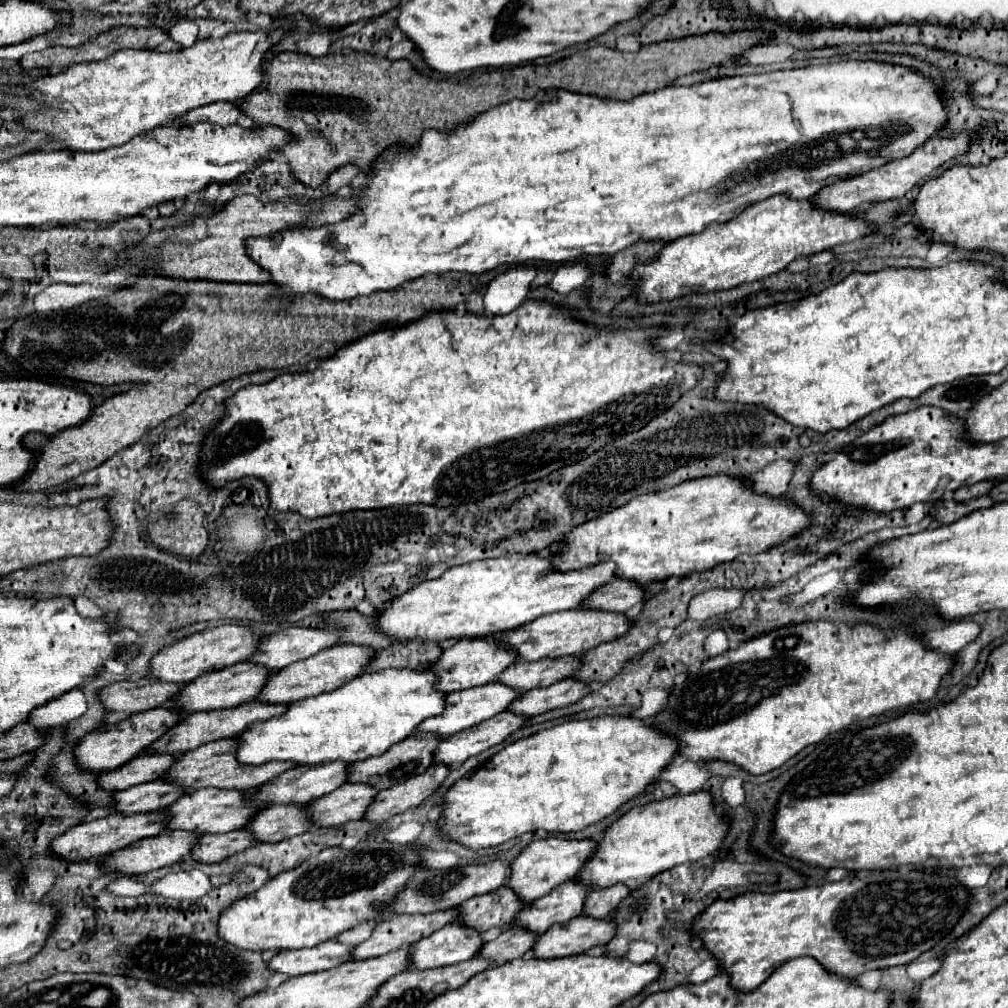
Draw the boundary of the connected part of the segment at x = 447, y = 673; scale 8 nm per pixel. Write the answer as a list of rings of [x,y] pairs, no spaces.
[[[477,638],[477,640],[457,640],[455,644],[453,642],[447,644],[439,662],[433,664],[433,670],[439,674],[437,688],[441,688],[443,692],[455,692],[495,682],[497,676],[501,676],[501,672],[515,662],[517,662],[517,652],[513,652],[513,648],[505,648],[495,640]]]

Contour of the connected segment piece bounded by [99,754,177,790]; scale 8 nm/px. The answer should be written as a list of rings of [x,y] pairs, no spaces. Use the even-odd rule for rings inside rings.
[[[137,756],[113,772],[101,772],[99,784],[107,790],[125,790],[129,786],[159,780],[171,768],[175,758],[177,756]]]

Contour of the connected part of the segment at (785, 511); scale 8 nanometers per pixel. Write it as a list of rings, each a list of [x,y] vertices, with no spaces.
[[[705,476],[701,480],[685,480],[685,484],[667,488],[665,492],[635,496],[629,504],[607,512],[597,520],[585,522],[581,528],[573,528],[573,532],[565,536],[567,546],[561,552],[561,558],[557,558],[555,568],[569,570],[585,568],[597,562],[615,562],[617,578],[631,578],[639,584],[647,584],[651,580],[705,572],[717,564],[731,562],[741,554],[763,554],[769,548],[781,544],[781,540],[797,536],[797,532],[803,532],[805,528],[809,528],[809,516],[805,516],[797,504],[789,504],[789,500],[781,500],[777,496],[761,494],[753,490],[753,484],[741,476]]]

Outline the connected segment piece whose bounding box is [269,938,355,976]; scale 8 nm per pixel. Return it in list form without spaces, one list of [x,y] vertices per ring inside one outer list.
[[[327,940],[313,948],[285,950],[279,952],[273,960],[269,960],[269,968],[273,972],[285,972],[291,976],[301,976],[309,972],[323,972],[353,960],[353,944],[343,944],[339,940]]]

